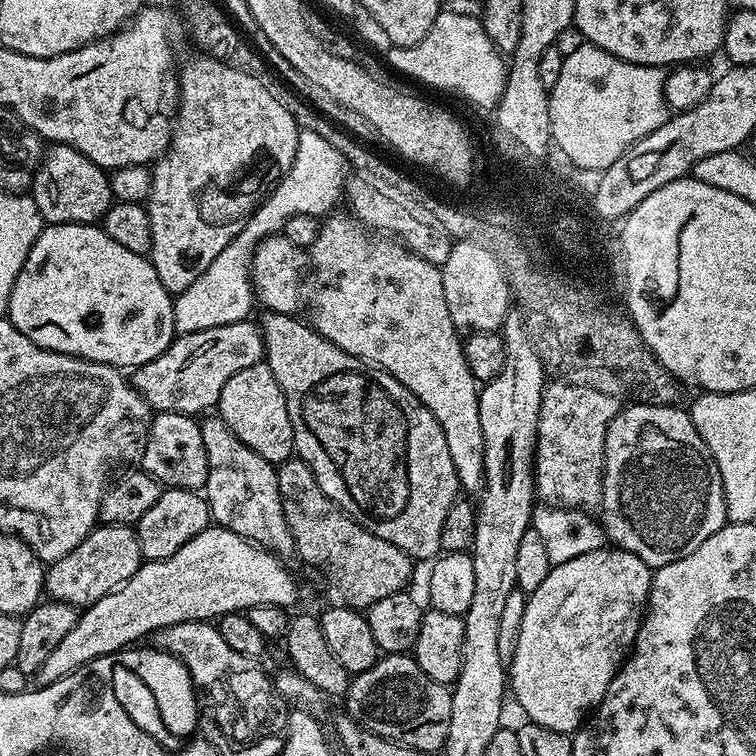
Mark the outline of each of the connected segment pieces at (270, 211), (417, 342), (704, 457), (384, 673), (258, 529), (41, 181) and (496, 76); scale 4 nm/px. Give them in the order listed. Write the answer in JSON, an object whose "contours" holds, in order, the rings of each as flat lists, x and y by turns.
{"contours":[[[301,131,294,162,288,173,260,201,255,214,248,219,246,226,242,226,230,246,226,246,226,250,222,250,222,254,218,254,218,258,210,262,206,271,194,278,191,286,186,286,186,290,175,297,172,313,177,333,185,336,198,330,210,330,214,326,226,326,249,319,253,315,252,304,254,305,250,269,256,245,267,236,283,233,286,222,294,218,294,214,327,217,339,200,341,203,349,179,350,165,337,147,330,146,320,134]],[[329,215,321,223,318,238,314,238,310,249,310,272,311,275,316,275,317,284,316,293,312,296,311,327,315,328,316,333,322,338,334,342,334,346,338,346,338,350,342,350,346,354,356,356,362,361,381,368,383,372,389,372,394,379,402,382,402,386,406,386,406,390,413,392,427,406,430,414,434,414,438,426,442,426,442,434,446,434,446,447,450,450,450,458,454,461,454,470,458,474,458,482,461,489,465,493,479,493,484,487,484,443,482,442,482,418,478,414,478,406,480,405,478,382,472,376,470,366,464,357,464,345,461,333,454,326,454,322,450,318,450,310,446,310,446,294,442,294,442,274,440,273,440,268,437,265,426,262,426,258,414,254,409,248,404,247,403,244,397,242,395,239,385,238,380,234,370,234,369,229,365,228,359,220,353,218,351,215,336,215]],[[632,402,629,404,632,404,629,408,621,407,617,411,616,417,612,419,608,427,606,450,604,451,604,499,602,501,604,520,602,519,602,527,605,537,615,547,642,558,642,562,646,562,649,568,655,570,670,562,678,562,678,558,686,558,686,554,694,554,694,550,698,550,698,546,702,546,702,542,706,542,706,538,710,538,710,534,714,534,724,525,728,518,726,498,722,486,722,474,718,474,718,462,714,462,706,442,698,434,691,415,685,409,683,412,682,409,676,408,677,406,651,402]],[[381,655,370,670,355,673,351,677,346,701,347,715,357,720,362,727,378,734,382,738,392,740,395,744,404,744,408,748,417,748,426,754,439,753,446,742,446,734,450,730,450,702,452,694,447,684,434,682,420,669,418,662,411,655]],[[212,414,204,419,199,421,199,425,202,443,206,446,208,477,202,492,208,501,211,519,219,527,238,534,267,552,281,558,288,558,288,555,291,557,296,547,290,526,286,526,276,468,269,460,262,458,262,454,254,454,254,450,239,440,219,415]],[[49,143,34,169,30,195,48,224,96,224,114,203,109,173,65,144]],[[442,10,438,14,438,18,434,18,434,26,430,26,430,30,426,34,426,38,422,38,422,42,409,48,389,47,387,49,389,51,388,60,386,59,387,67,393,73,399,74,401,77,409,76,410,79,417,80,420,84,429,84,430,87,441,88,444,92,457,92,462,99,469,100,470,103,477,104,480,108,495,109,502,98,506,83,505,57,494,46,494,42,490,42,483,23,477,17,475,20,474,17,467,16,464,12,448,11]]]}

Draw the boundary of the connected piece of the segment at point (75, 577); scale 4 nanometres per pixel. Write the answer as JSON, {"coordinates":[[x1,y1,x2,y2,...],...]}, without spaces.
{"coordinates":[[105,524,92,532,66,558,47,565,44,573,44,592,53,600,72,604,77,610,88,608,98,598,106,598,115,588,120,588,140,569,142,557,135,527,123,524]]}

